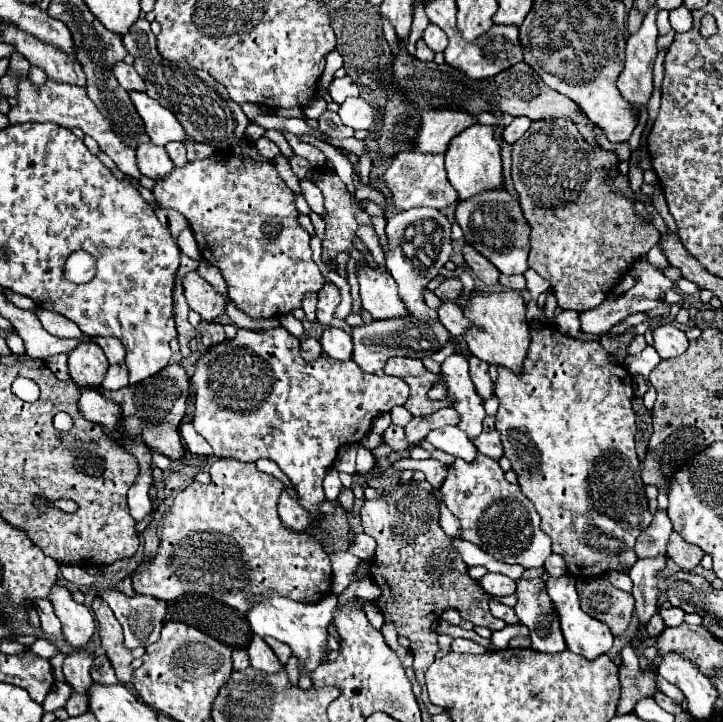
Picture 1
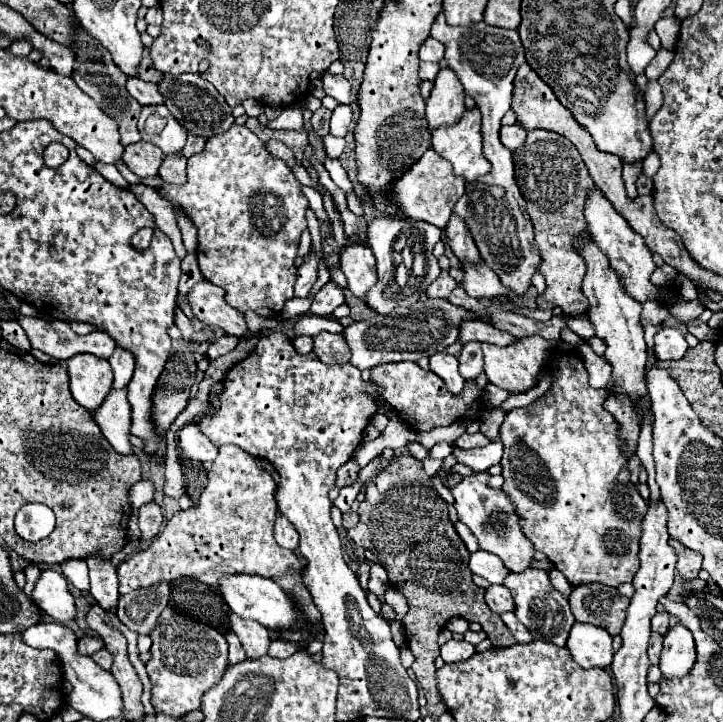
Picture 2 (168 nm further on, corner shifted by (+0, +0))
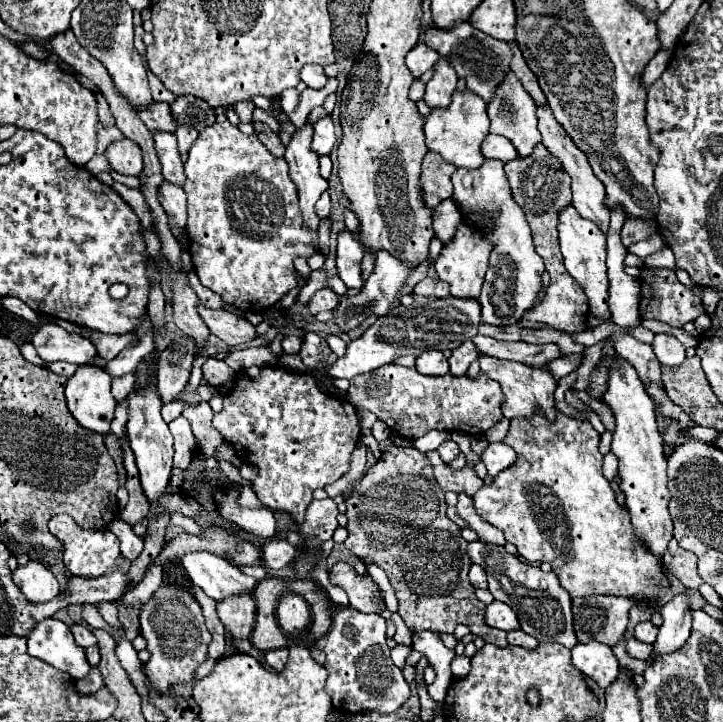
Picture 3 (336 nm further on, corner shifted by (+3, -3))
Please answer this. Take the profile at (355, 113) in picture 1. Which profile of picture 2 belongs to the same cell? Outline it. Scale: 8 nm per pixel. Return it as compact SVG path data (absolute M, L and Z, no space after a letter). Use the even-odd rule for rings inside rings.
M337 106L333 110L331 122L329 122L329 134L331 136L345 136L347 128L353 124L353 114L349 106Z

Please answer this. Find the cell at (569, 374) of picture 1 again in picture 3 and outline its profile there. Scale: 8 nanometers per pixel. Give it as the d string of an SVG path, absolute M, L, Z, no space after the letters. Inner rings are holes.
M556 411L556 421L548 421L548 417L541 413L536 413L531 419L516 418L510 421L510 429L508 435L504 437L504 443L508 447L512 447L516 451L516 461L504 469L500 475L494 477L492 485L482 487L480 491L474 493L474 503L480 511L480 515L484 515L484 519L490 519L492 525L500 527L504 531L504 537L508 543L516 545L518 553L530 561L530 563L550 563L560 585L572 595L572 597L588 597L588 595L626 595L626 597L646 597L646 599L656 599L660 595L664 595L666 587L668 587L668 577L664 573L664 569L658 565L658 559L654 555L650 555L650 551L646 551L646 547L640 543L640 539L636 539L632 525L630 525L630 513L626 507L618 505L616 501L616 491L610 487L610 481L602 475L602 459L604 455L598 451L600 445L600 433L590 425L590 421L582 419L582 417L570 417L564 415L562 411Z

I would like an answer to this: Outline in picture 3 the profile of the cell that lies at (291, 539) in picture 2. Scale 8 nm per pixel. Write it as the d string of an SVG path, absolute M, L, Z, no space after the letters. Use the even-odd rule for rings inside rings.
M268 539L264 543L264 565L268 569L282 569L284 565L288 565L294 559L294 545L288 543L286 539Z

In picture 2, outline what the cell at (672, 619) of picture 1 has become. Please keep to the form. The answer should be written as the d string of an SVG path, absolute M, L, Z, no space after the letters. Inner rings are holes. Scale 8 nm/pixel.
M655 614L651 618L651 630L653 632L659 632L659 634L665 634L669 630L669 614Z

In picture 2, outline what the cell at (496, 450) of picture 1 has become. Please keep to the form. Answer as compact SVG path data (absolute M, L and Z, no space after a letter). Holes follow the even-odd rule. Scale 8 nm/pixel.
M477 432L477 434L463 434L463 436L459 436L459 438L453 442L453 446L463 448L463 450L469 450L469 448L483 446L483 444L487 444L487 442L491 442L491 440L487 440L481 432Z

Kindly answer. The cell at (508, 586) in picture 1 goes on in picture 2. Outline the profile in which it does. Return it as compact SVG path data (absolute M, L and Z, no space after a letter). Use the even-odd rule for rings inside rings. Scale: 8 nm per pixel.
M493 584L493 586L487 588L485 602L491 608L491 612L495 612L495 614L503 614L503 612L513 612L515 610L511 592L507 592L507 588L499 586L499 584Z

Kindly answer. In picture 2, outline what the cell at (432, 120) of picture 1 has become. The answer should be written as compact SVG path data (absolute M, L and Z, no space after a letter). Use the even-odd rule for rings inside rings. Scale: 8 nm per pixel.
M445 68L437 74L435 86L431 90L431 98L427 100L427 122L429 130L443 126L443 124L455 124L465 110L465 92L463 84L459 84L459 78L453 70Z

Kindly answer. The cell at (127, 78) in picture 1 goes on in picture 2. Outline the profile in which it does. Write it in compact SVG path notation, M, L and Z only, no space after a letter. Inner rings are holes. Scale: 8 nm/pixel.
M129 78L127 80L127 90L141 106L155 106L155 104L165 102L163 94L159 92L159 88L155 84L147 84L139 78Z

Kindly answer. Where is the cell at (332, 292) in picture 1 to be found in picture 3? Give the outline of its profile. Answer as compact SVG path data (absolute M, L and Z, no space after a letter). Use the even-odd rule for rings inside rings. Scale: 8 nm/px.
M320 289L308 301L308 311L312 315L316 315L320 311L332 311L332 309L336 309L336 305L338 305L338 295L332 289Z

